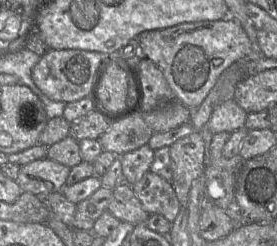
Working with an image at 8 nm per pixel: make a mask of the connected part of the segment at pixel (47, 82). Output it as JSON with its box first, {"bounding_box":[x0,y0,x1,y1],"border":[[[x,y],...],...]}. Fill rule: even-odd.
{"bounding_box":[32,49,106,103],"border":[[[50,49],[32,69],[32,80],[48,98],[71,103],[88,96],[97,69],[106,56],[95,51]]]}

